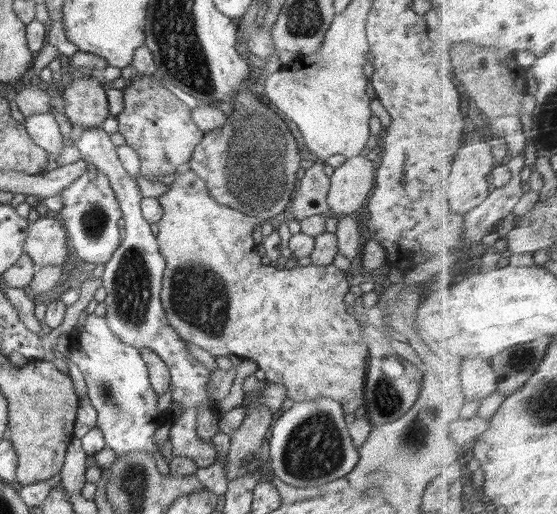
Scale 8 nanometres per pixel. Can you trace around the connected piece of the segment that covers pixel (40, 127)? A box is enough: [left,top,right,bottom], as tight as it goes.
[24,112,64,157]

